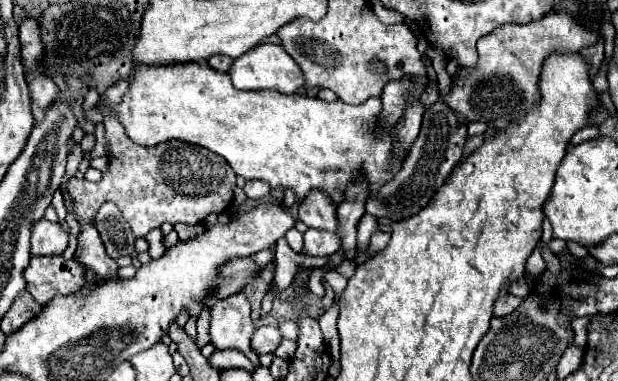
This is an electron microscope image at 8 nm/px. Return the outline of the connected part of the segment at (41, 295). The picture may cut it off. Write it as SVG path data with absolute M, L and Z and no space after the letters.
M32 256L28 268L24 270L26 290L34 296L40 306L44 306L54 296L68 296L74 294L78 288L84 286L84 268L76 260L64 260L62 256Z

